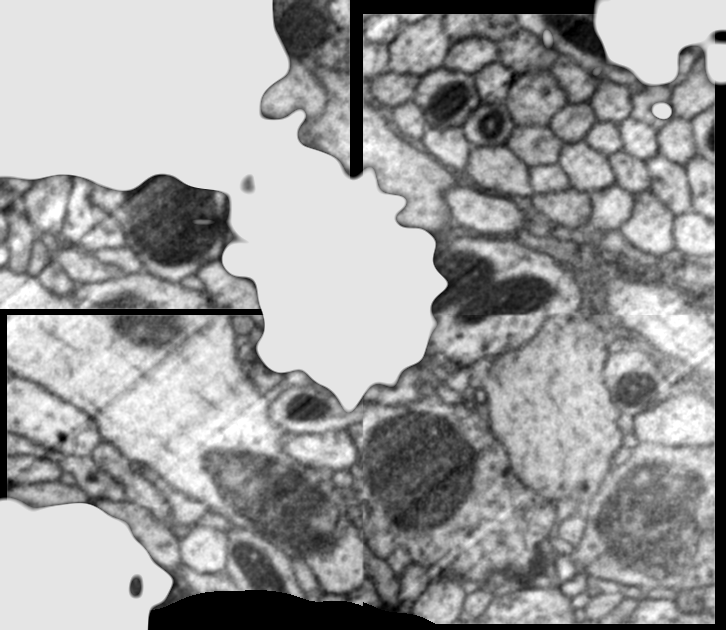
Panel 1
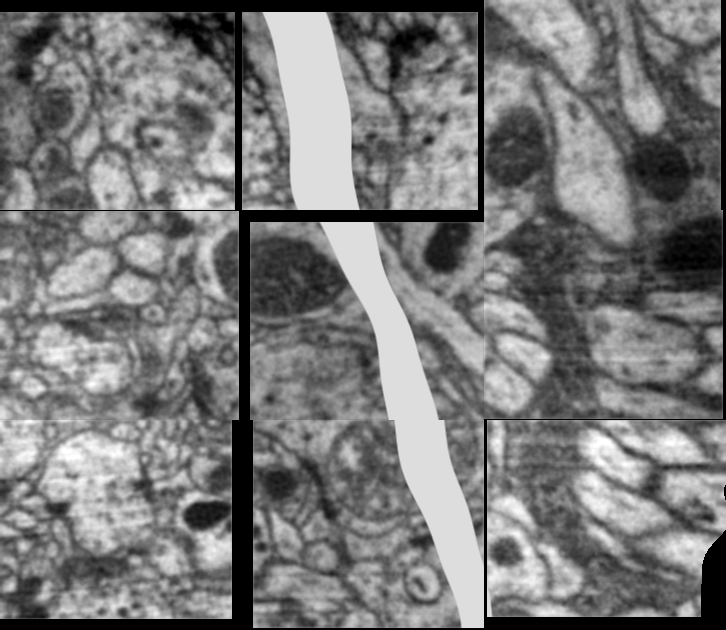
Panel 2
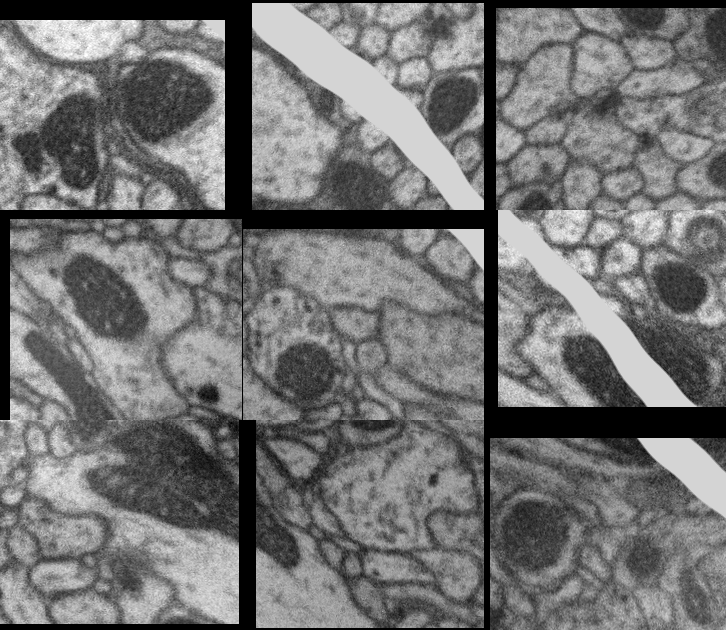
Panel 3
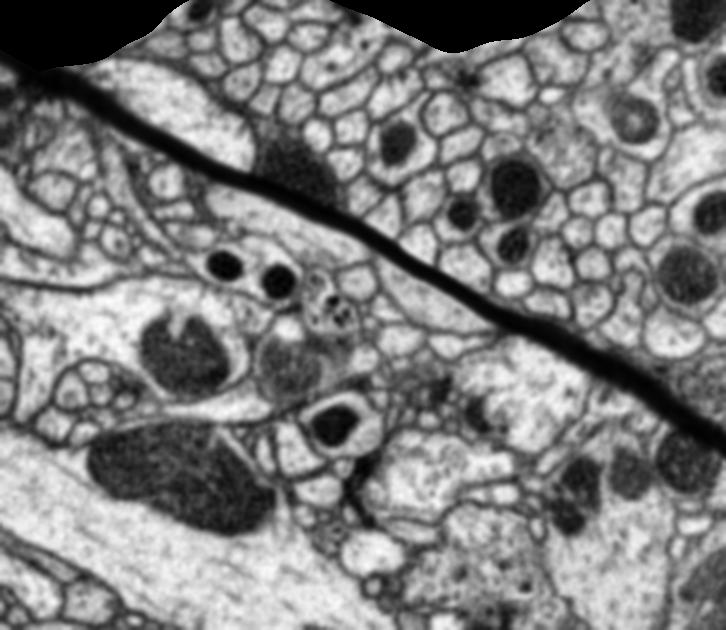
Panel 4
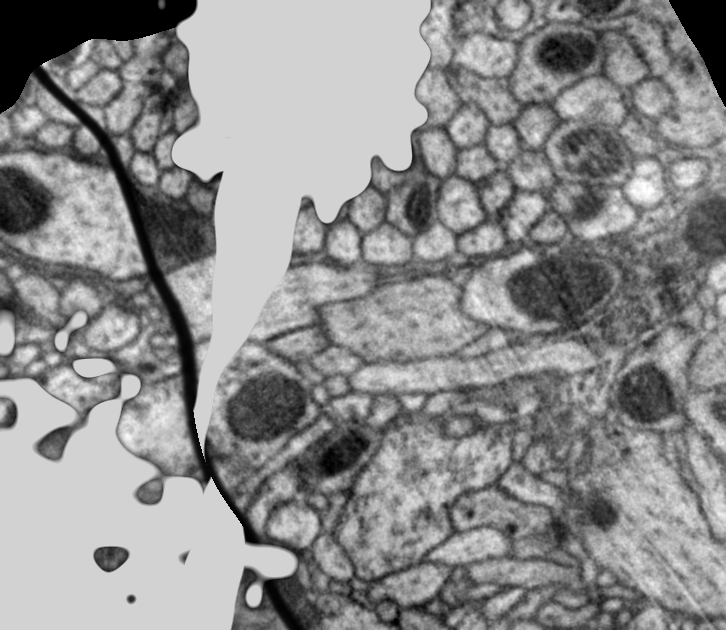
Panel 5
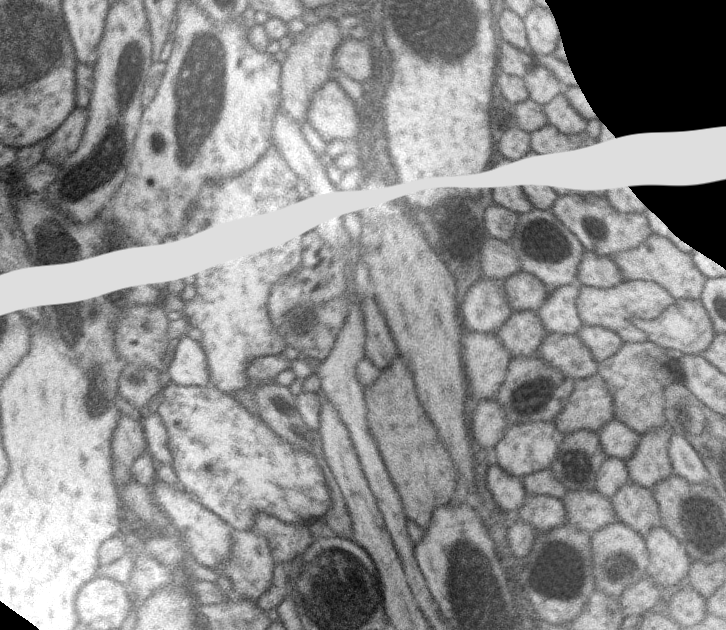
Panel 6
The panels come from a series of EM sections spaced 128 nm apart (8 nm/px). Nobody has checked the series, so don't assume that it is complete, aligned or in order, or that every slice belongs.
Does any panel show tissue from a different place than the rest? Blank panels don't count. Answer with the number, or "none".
2

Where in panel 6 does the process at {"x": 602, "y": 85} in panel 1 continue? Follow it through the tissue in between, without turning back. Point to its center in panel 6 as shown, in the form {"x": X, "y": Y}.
{"x": 617, "y": 441}

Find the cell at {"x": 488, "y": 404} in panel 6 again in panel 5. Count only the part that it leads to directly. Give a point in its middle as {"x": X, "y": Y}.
{"x": 435, "y": 245}

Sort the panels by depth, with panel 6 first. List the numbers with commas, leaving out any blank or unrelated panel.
6, 3, 5, 4, 1

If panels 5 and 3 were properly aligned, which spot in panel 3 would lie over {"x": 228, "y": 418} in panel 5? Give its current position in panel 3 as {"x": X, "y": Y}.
{"x": 272, "y": 367}

